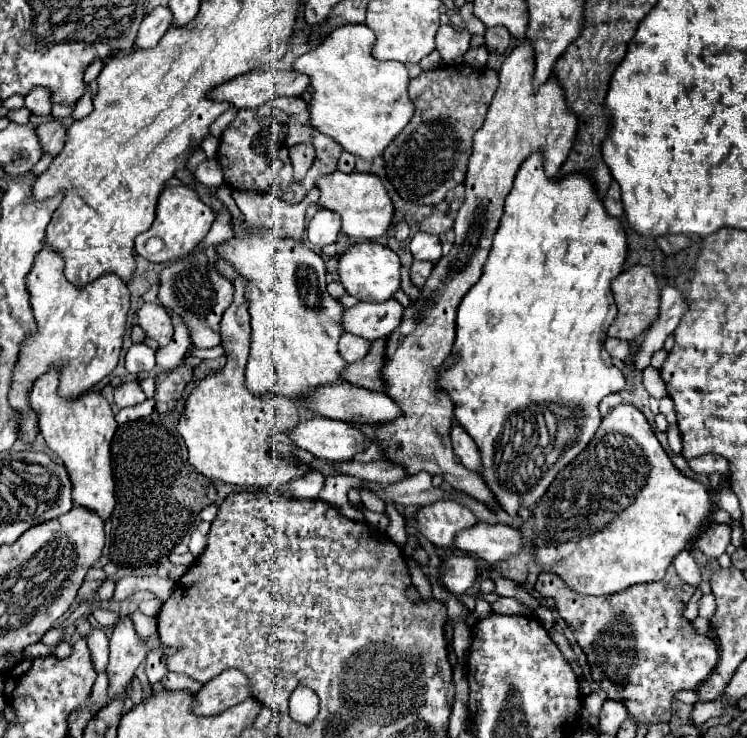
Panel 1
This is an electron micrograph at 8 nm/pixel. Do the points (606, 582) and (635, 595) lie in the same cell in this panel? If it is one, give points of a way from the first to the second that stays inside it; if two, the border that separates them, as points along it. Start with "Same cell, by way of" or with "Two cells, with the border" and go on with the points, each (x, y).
Two cells, with the border (553, 572), (561, 576), (572, 590), (583, 595), (601, 596), (620, 593), (630, 586), (659, 582), (662, 578), (665, 578), (669, 567), (673, 565)

